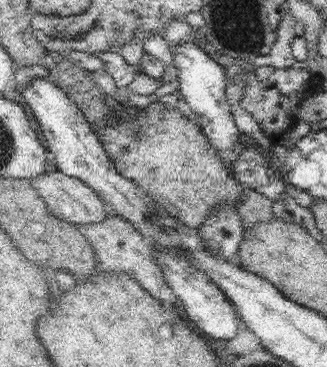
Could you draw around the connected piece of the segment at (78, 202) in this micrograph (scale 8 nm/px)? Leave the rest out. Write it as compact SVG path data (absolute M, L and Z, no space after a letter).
M56 170L28 178L32 188L60 219L73 223L96 222L106 216L97 191L74 176Z

